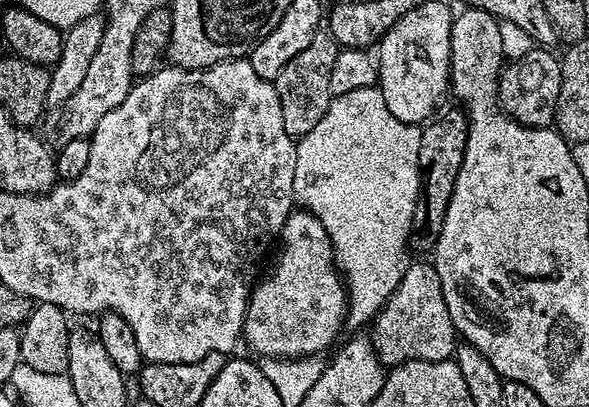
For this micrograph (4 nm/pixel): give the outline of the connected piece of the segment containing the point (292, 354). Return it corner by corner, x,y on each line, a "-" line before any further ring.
293,211
280,230
278,249
279,245
276,266
264,278
261,276
251,290
242,337
264,359
315,357
337,344
336,336
340,328
345,328
349,307
348,291
336,267
332,240
313,213

